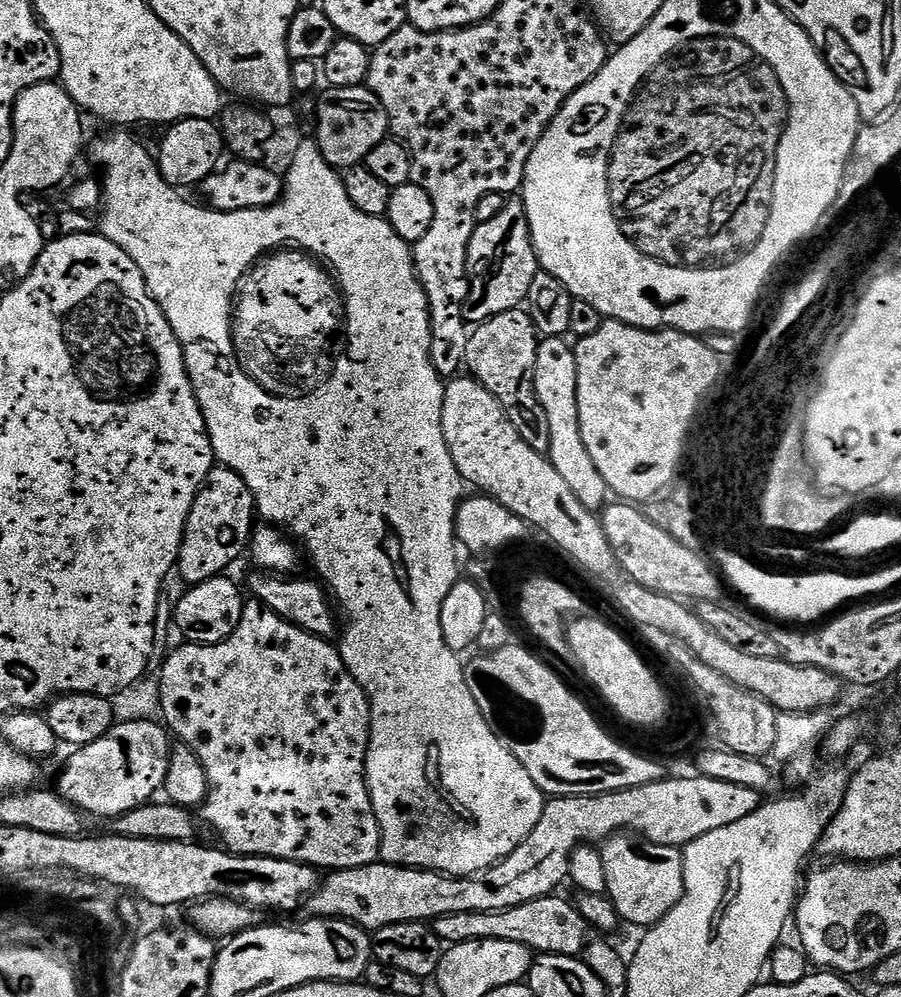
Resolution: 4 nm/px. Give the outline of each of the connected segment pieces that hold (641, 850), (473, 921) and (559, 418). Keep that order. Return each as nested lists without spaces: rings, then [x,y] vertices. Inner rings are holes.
[[[617,834],[603,841],[600,857],[602,866],[606,866],[606,895],[614,902],[625,925],[637,924],[640,930],[647,930],[666,918],[666,914],[676,911],[676,904],[684,893],[684,853],[681,849],[652,844],[635,834]]]
[[[560,894],[543,896],[534,902],[497,912],[442,914],[442,918],[431,921],[430,927],[433,934],[446,946],[475,940],[522,942],[522,946],[532,949],[533,953],[550,956],[579,957],[590,940],[589,926],[575,903],[568,901],[567,904]]]
[[[543,337],[538,346],[538,362],[534,362],[534,390],[538,394],[538,402],[542,410],[546,410],[546,419],[550,425],[550,446],[546,453],[548,460],[558,470],[558,475],[570,486],[574,498],[586,506],[586,510],[599,513],[609,503],[610,489],[606,478],[594,466],[594,458],[590,458],[590,450],[586,450],[586,442],[582,442],[582,426],[578,422],[578,362],[576,361],[576,349],[563,337]]]

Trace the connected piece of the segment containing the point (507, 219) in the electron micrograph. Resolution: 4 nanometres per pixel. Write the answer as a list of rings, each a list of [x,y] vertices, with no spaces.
[[[509,199],[501,213],[490,222],[476,225],[468,247],[468,297],[464,320],[469,326],[484,324],[506,310],[521,307],[528,299],[530,282],[538,270],[536,251],[532,245],[532,231],[524,201]]]

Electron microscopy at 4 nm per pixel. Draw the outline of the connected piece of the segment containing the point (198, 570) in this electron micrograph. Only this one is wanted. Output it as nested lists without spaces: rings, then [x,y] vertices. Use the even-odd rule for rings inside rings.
[[[213,466],[203,488],[194,498],[194,502],[190,506],[190,514],[186,518],[186,530],[182,538],[178,561],[178,571],[184,579],[185,585],[201,584],[207,580],[213,580],[215,576],[227,573],[229,571],[227,568],[243,552],[245,555],[254,531],[252,519],[255,521],[257,516],[256,503],[250,494],[250,486],[246,486],[246,482],[238,474],[234,474],[234,470],[223,466]]]

